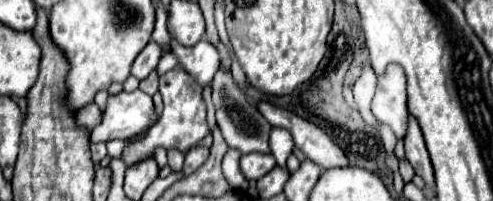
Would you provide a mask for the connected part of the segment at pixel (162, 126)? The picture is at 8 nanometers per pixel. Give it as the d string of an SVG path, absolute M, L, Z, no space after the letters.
M171 69L165 75L161 75L161 87L159 93L163 95L163 115L159 117L159 121L147 131L147 135L135 143L129 143L125 149L125 165L133 165L139 163L147 157L153 157L153 149L157 145L165 147L165 149L179 149L179 151L189 151L193 145L197 145L207 133L209 133L209 125L207 125L207 107L205 101L201 97L203 87L197 85L197 81L193 81L193 77L189 77L187 73L183 73L183 69Z

